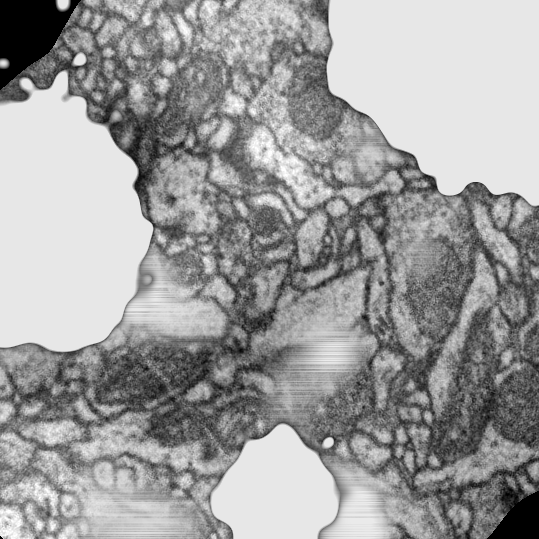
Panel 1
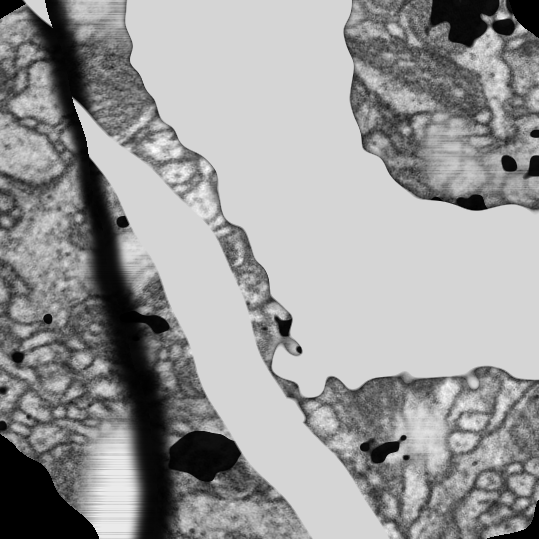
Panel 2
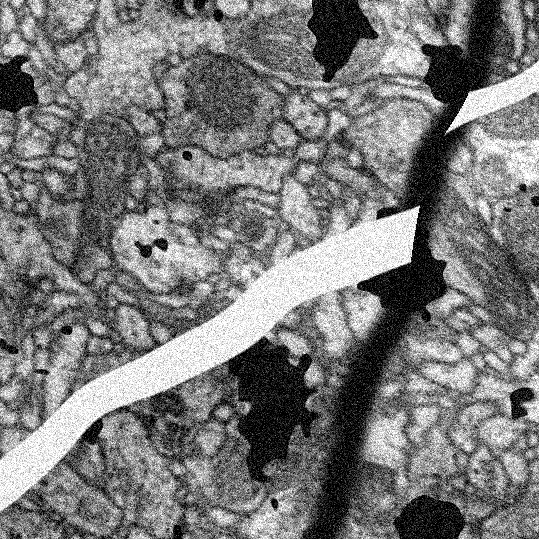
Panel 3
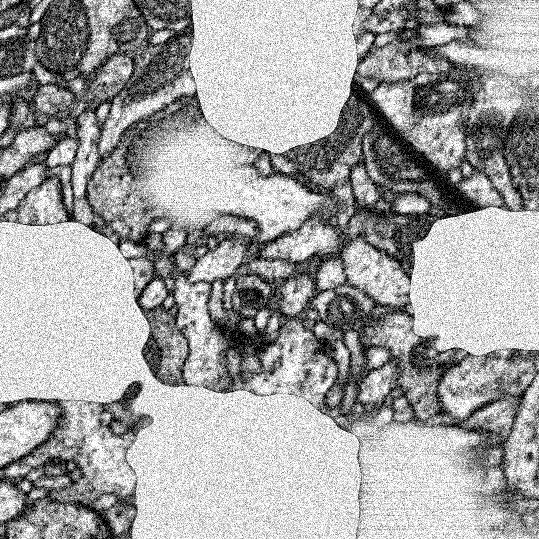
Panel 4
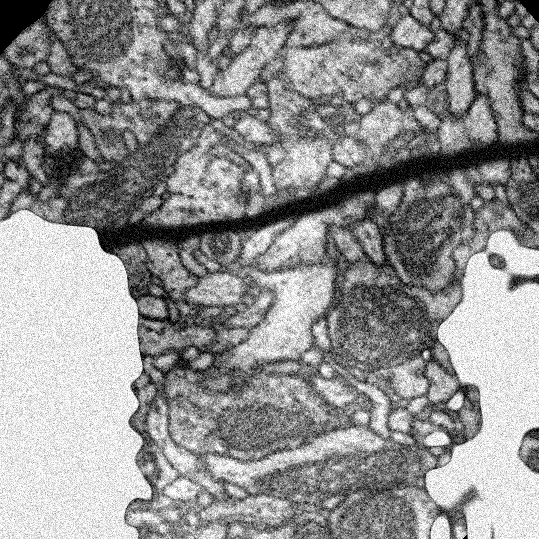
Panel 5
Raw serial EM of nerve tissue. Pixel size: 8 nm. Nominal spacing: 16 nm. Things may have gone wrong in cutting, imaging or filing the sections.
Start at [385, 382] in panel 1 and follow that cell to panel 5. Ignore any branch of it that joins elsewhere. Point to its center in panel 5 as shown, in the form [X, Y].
[334, 393]

